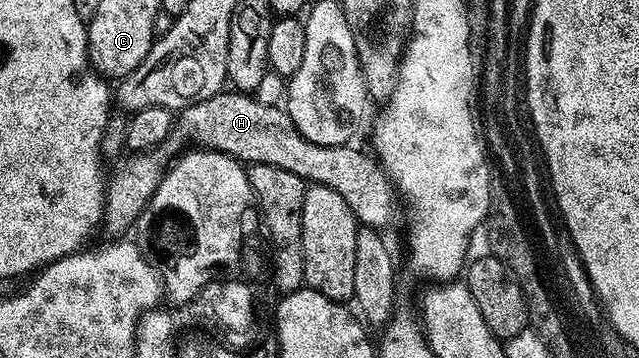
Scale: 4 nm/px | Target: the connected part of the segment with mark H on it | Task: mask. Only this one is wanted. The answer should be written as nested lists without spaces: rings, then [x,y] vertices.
[[[219,92],[208,100],[190,103],[177,115],[169,136],[159,146],[155,146],[153,150],[135,153],[115,174],[109,175],[104,230],[110,234],[118,234],[114,236],[125,235],[122,233],[137,223],[150,203],[150,198],[156,192],[172,159],[191,144],[229,154],[243,164],[264,162],[288,168],[290,172],[296,172],[296,176],[306,179],[307,183],[321,184],[340,192],[361,225],[383,228],[382,226],[393,224],[394,217],[398,214],[400,198],[389,174],[371,155],[370,159],[368,155],[361,154],[354,144],[321,146],[310,142],[302,137],[289,113],[281,105],[269,106],[266,102],[257,102],[254,96],[246,92],[226,93]]]

